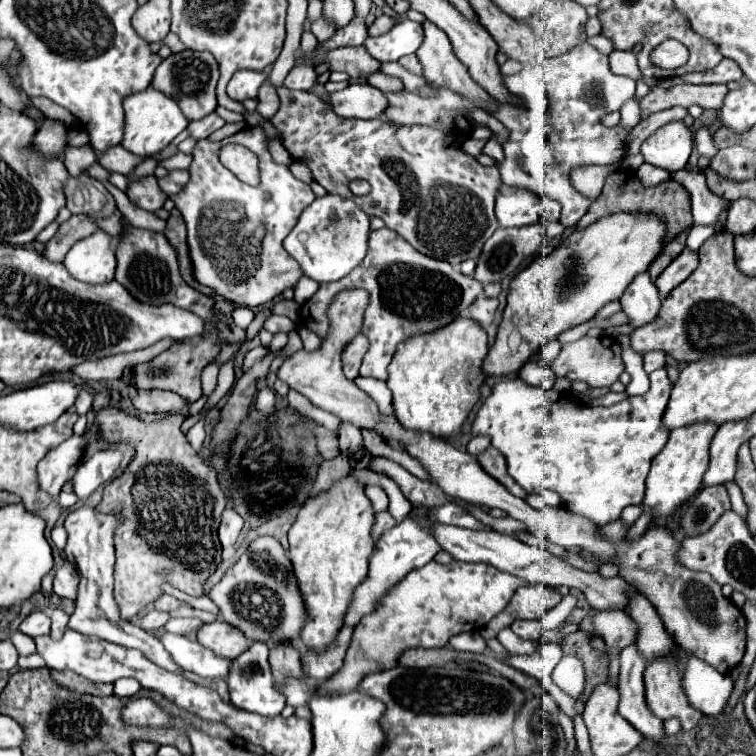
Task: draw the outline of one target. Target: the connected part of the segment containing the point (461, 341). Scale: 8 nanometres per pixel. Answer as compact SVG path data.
M459 317L453 325L437 333L405 341L389 363L387 379L397 421L411 431L431 433L439 439L457 439L463 433L469 411L481 399L481 385L485 381L483 361L487 351L487 333L467 317Z

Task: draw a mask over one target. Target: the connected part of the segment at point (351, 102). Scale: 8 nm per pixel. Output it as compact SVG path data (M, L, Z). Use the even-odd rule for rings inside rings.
M349 83L343 91L331 93L327 103L329 103L331 111L335 111L337 115L347 117L347 119L375 119L385 111L385 95L367 83Z

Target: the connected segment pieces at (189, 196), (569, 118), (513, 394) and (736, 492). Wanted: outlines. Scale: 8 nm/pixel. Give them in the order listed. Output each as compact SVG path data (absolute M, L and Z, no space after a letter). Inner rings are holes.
M263 127L243 129L217 143L199 141L193 149L189 175L189 183L171 199L187 223L195 279L241 307L271 303L285 289L295 287L303 271L285 253L283 239L295 227L301 211L315 199L315 193L307 183L295 179L287 165L279 165L271 157ZM227 143L239 143L259 157L259 185L251 187L239 181L219 163L219 149Z
M579 43L567 53L547 61L545 79L549 93L549 115L553 119L553 185L543 185L543 195L561 203L561 223L575 227L587 213L591 199L573 189L569 175L583 165L615 165L627 155L629 131L605 127L601 119L607 113L619 111L621 105L635 95L635 81L611 73L609 59L593 49L589 43Z
M657 369L649 374L650 387L645 395L627 397L621 403L611 407L587 407L579 403L571 403L565 393L543 393L539 387L531 387L519 377L499 379L491 395L481 405L471 431L473 435L489 435L493 447L497 447L505 459L509 461L509 475L527 491L539 493L543 489L551 489L559 493L561 503L571 513L589 517L599 527L609 521L619 519L623 507L641 505L645 495L645 477L649 473L651 461L659 455L669 439L669 431L663 427L663 413L669 401L669 393L673 389L671 379L665 369Z
M723 483L723 485L725 485L725 489L727 489L729 497L731 497L733 509L735 509L737 513L741 513L741 517L745 517L745 515L747 515L747 505L745 505L745 501L743 501L741 489L739 489L735 483Z

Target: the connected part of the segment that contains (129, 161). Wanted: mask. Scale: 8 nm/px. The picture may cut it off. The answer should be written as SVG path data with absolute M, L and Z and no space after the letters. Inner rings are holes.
M115 145L115 147L107 149L107 151L103 151L103 153L97 157L97 163L99 163L101 167L105 167L107 171L115 171L115 173L127 175L127 173L131 173L131 171L133 171L141 161L145 161L145 159L149 159L149 157L139 157L139 155L131 153L131 151L127 151L125 147Z

